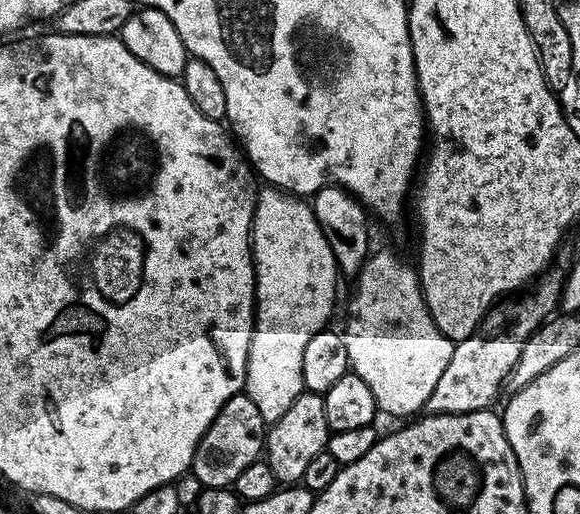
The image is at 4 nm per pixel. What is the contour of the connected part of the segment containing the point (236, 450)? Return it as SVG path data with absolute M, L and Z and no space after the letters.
M245 392L233 395L217 412L213 424L201 436L197 444L197 452L191 461L190 473L195 474L203 487L212 486L221 488L222 486L234 487L237 476L249 468L249 464L260 461L265 450L265 423L261 412L257 412L257 404L249 400Z

